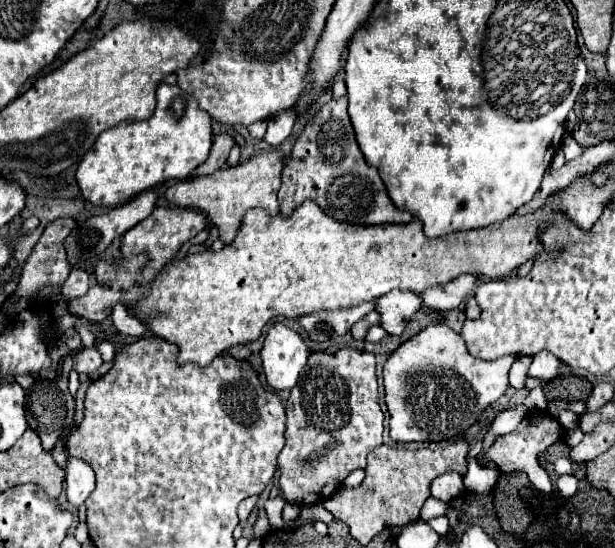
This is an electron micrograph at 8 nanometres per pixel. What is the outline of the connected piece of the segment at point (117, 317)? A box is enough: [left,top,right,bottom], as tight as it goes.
[112,303,150,339]

